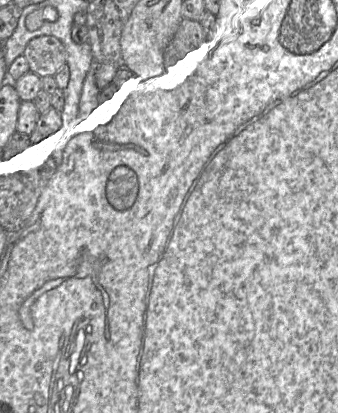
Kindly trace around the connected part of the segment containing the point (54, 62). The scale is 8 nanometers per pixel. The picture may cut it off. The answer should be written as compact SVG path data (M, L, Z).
M42 36L33 39L23 57L29 68L27 73L38 77L42 87L55 88L55 76L65 64L65 50L57 38Z

